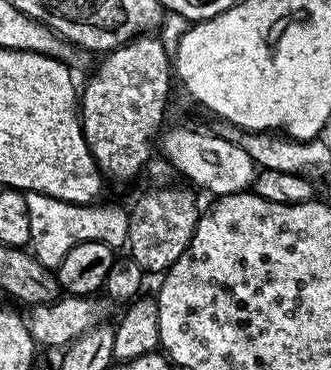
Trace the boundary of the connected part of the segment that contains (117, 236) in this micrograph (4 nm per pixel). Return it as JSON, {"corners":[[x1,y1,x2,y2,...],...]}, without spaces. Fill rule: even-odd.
{"corners":[[27,193,27,215,31,219,31,252,39,263,48,269,60,270,63,255,75,247,75,243,102,241,114,251,120,250,129,240,129,214,117,205,76,205,63,199,51,199,51,195]]}

